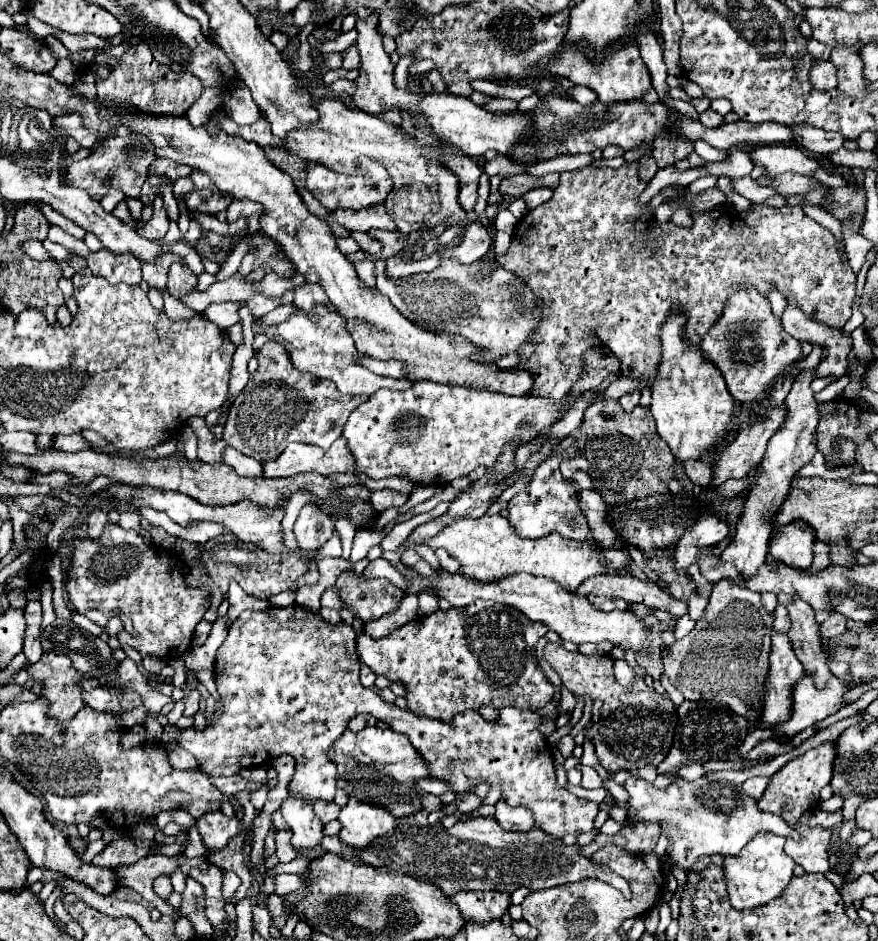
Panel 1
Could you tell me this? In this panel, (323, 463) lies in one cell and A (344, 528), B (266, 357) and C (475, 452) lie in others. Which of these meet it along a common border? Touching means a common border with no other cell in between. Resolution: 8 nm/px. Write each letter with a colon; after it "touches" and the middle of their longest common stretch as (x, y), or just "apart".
A: apart
B: touches (303, 443)
C: touches (350, 452)

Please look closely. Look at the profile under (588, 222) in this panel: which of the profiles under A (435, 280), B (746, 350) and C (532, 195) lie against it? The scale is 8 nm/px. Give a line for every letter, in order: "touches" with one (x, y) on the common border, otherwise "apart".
A: touches (532, 294)
B: touches (727, 301)
C: touches (543, 202)

